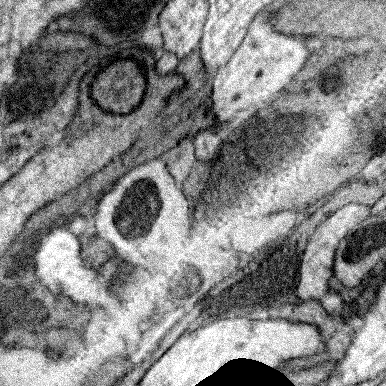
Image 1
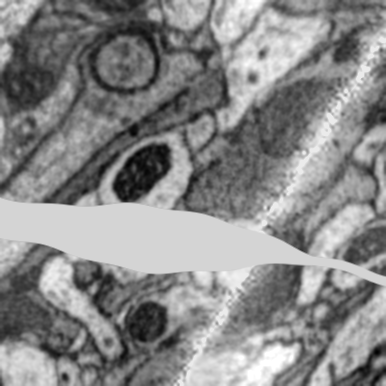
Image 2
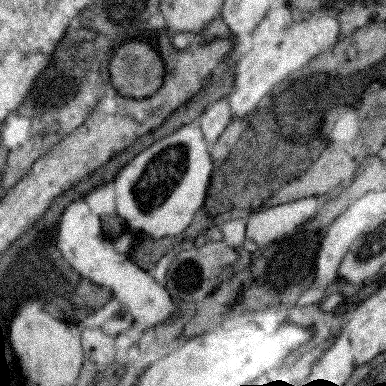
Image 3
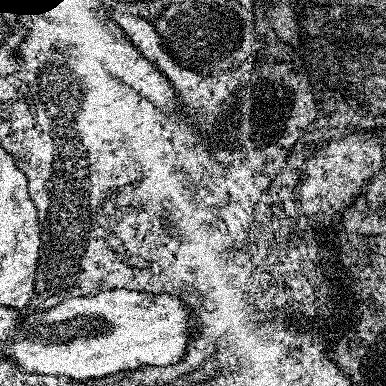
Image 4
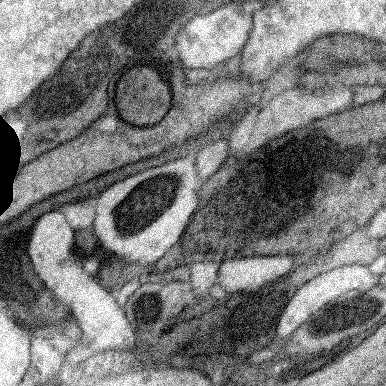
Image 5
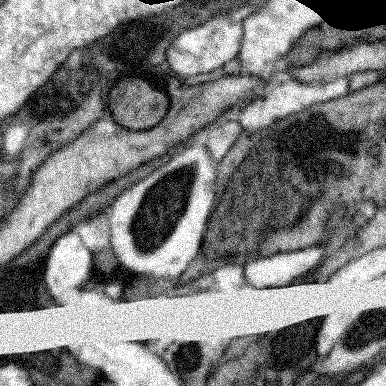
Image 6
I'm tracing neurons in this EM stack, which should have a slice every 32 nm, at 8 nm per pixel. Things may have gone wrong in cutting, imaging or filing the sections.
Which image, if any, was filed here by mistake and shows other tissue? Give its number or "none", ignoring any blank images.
4

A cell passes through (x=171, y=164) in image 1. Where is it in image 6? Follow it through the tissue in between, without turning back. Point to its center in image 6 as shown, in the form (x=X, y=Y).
(x=224, y=134)

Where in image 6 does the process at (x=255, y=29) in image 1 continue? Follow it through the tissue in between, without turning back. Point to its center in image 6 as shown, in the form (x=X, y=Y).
(x=286, y=95)

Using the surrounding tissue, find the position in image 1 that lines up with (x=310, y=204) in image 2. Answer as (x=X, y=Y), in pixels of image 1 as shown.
(x=309, y=211)

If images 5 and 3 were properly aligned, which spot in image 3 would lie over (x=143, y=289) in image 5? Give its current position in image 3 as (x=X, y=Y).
(x=178, y=258)

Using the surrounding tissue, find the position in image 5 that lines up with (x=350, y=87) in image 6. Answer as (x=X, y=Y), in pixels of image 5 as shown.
(x=356, y=101)

